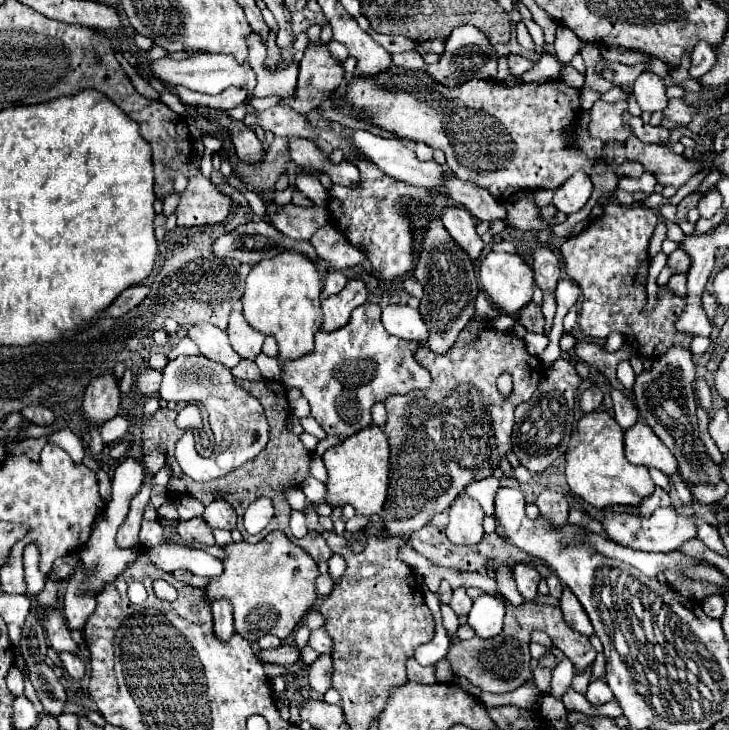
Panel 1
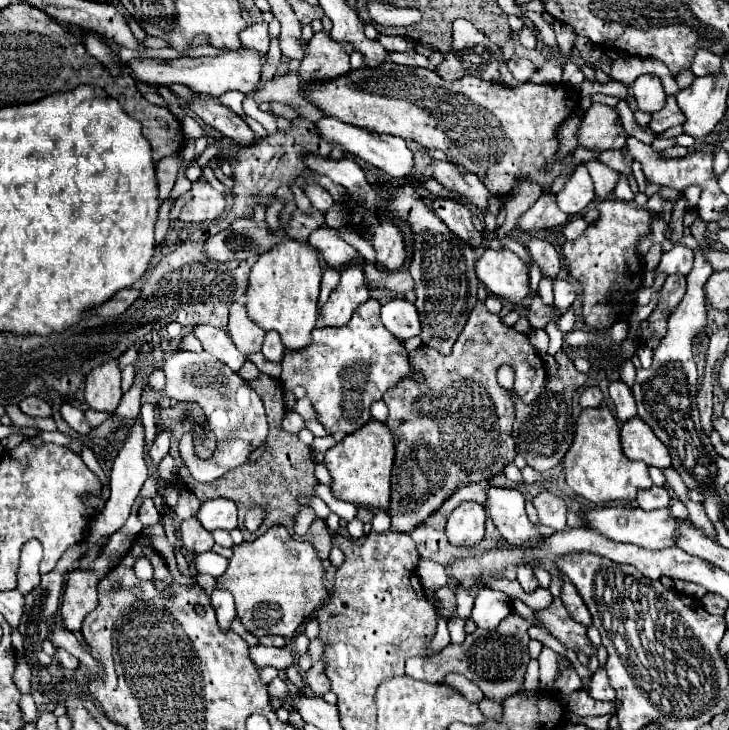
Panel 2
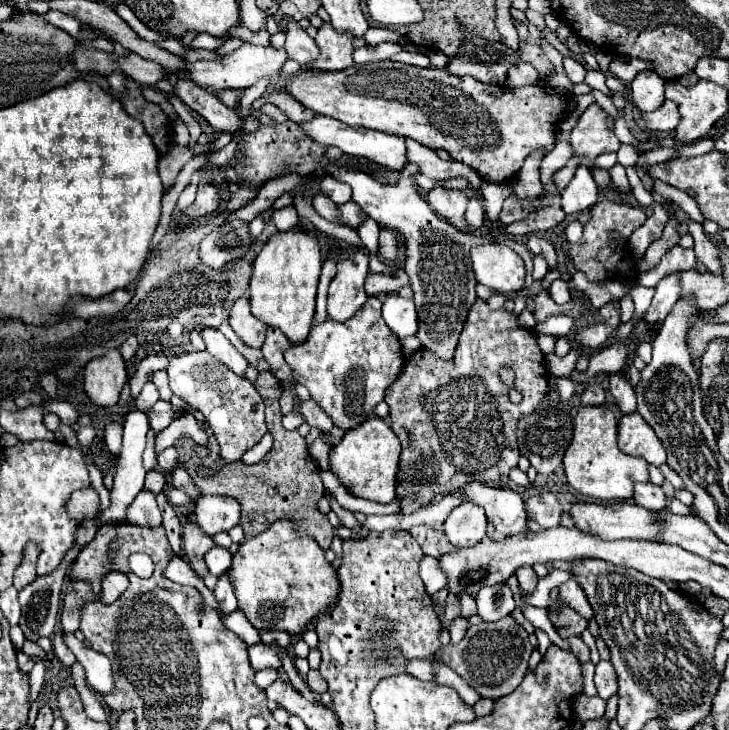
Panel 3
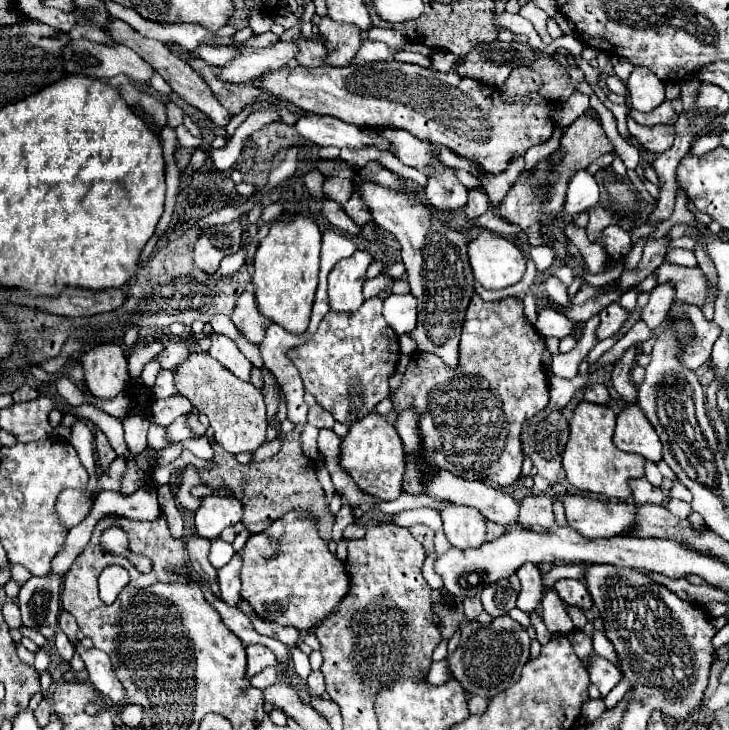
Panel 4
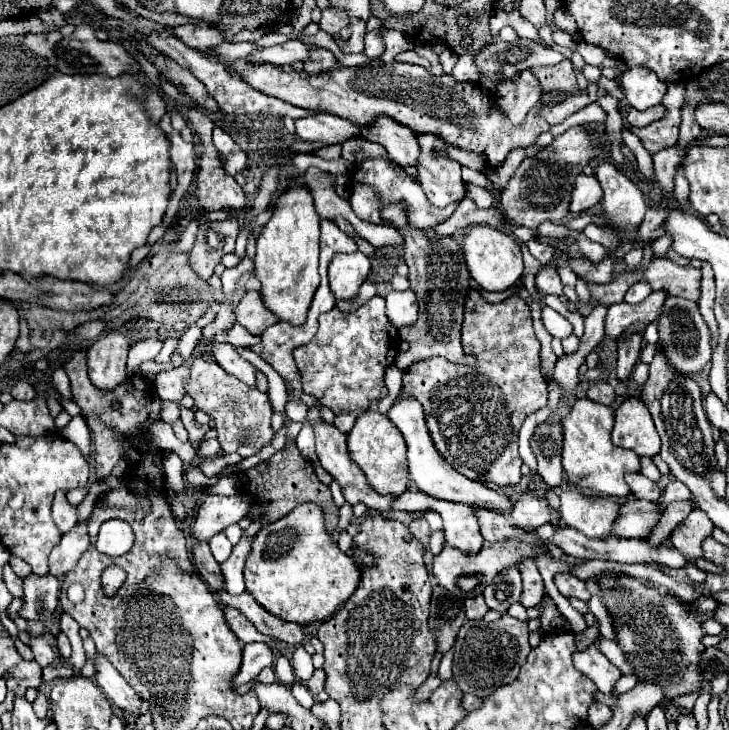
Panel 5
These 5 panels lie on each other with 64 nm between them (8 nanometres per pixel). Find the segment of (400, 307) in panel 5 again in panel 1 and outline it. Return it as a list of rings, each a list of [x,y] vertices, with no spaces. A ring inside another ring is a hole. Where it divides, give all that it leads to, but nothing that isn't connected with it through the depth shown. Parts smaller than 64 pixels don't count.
[[[388,304],[382,310],[382,324],[388,330],[388,334],[398,336],[402,340],[426,342],[426,338],[428,338],[428,330],[420,318],[420,312],[410,306]]]

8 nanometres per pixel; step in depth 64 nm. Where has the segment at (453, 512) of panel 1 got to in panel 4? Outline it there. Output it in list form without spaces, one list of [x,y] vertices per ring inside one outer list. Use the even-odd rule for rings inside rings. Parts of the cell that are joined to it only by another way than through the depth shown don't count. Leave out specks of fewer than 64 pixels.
[[[446,504],[442,520],[444,534],[456,548],[478,548],[486,540],[486,518],[472,506]]]

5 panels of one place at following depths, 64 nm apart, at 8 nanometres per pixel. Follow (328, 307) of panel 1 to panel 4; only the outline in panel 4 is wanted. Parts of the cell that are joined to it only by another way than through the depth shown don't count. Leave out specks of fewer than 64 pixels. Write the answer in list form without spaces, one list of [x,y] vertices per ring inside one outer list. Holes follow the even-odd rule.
[[[356,252],[350,258],[340,260],[328,276],[328,300],[334,312],[356,312],[362,302],[362,284],[366,280],[366,268],[370,266],[372,256],[368,252]]]

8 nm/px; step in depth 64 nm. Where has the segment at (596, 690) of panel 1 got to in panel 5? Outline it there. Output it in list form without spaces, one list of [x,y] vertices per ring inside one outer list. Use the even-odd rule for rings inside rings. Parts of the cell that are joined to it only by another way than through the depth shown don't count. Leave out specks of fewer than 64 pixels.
[[[592,644],[584,652],[576,652],[574,666],[580,672],[584,672],[596,684],[596,688],[604,694],[610,694],[616,680],[620,678],[620,670],[596,648],[596,644]]]

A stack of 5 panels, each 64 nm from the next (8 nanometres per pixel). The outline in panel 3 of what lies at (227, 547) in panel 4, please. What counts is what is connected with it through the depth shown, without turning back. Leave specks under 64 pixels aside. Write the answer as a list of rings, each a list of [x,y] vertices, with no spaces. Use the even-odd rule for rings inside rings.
[[[214,546],[210,552],[206,552],[206,554],[204,554],[204,562],[206,562],[206,566],[208,566],[210,574],[220,576],[220,574],[224,574],[224,572],[230,568],[232,554],[230,554],[226,548]]]

